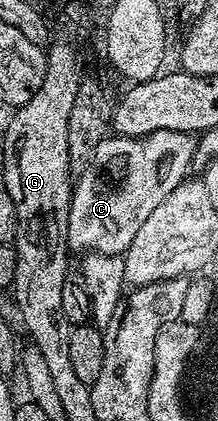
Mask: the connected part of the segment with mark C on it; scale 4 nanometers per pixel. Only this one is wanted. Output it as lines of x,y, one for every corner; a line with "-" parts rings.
155,131
142,137
104,137
95,147
95,155
88,165
80,170
73,187
73,197
69,200
69,222
67,223
67,239
69,248
74,254
91,253
124,254
131,247
131,239
143,227
147,215
175,191
182,181
190,176
189,168
194,168
193,156
197,150
198,138
183,131

